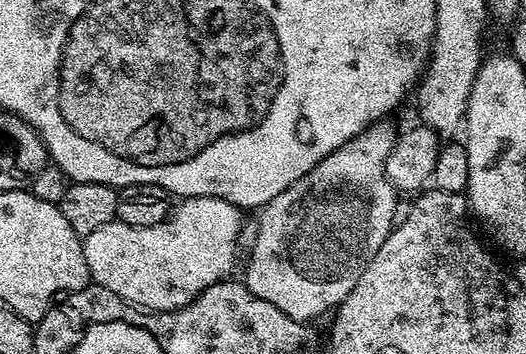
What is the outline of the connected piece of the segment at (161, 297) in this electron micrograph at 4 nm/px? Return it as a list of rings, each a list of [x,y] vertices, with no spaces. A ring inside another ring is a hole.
[[[217,197],[184,198],[165,221],[148,227],[125,225],[118,221],[101,225],[93,233],[82,236],[85,265],[91,274],[91,283],[117,293],[132,307],[145,311],[176,311],[189,305],[209,285],[219,283],[232,274],[235,254],[239,251],[239,230],[243,227],[240,208]]]

